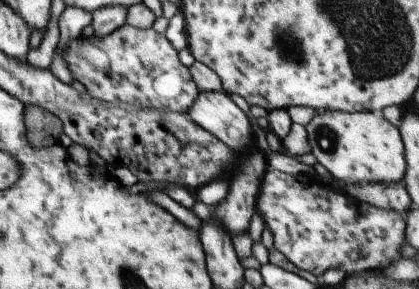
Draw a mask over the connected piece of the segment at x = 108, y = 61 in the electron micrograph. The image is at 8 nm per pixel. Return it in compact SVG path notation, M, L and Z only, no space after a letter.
M125 23L121 27L115 29L111 33L108 33L104 36L89 36L89 37L79 37L70 41L66 48L62 51L62 58L67 62L68 68L70 69L71 75L75 81L79 81L83 87L85 87L87 93L98 100L104 102L120 101L123 103L133 103L139 104L144 108L149 109L158 109L158 110L171 110L172 112L179 112L185 114L188 110L188 107L191 107L191 104L195 101L195 98L200 92L198 87L195 85L193 78L191 77L188 67L183 66L177 57L178 51L167 41L167 38L164 34L157 33L152 27L147 29L139 29L138 27L131 27L131 25Z

